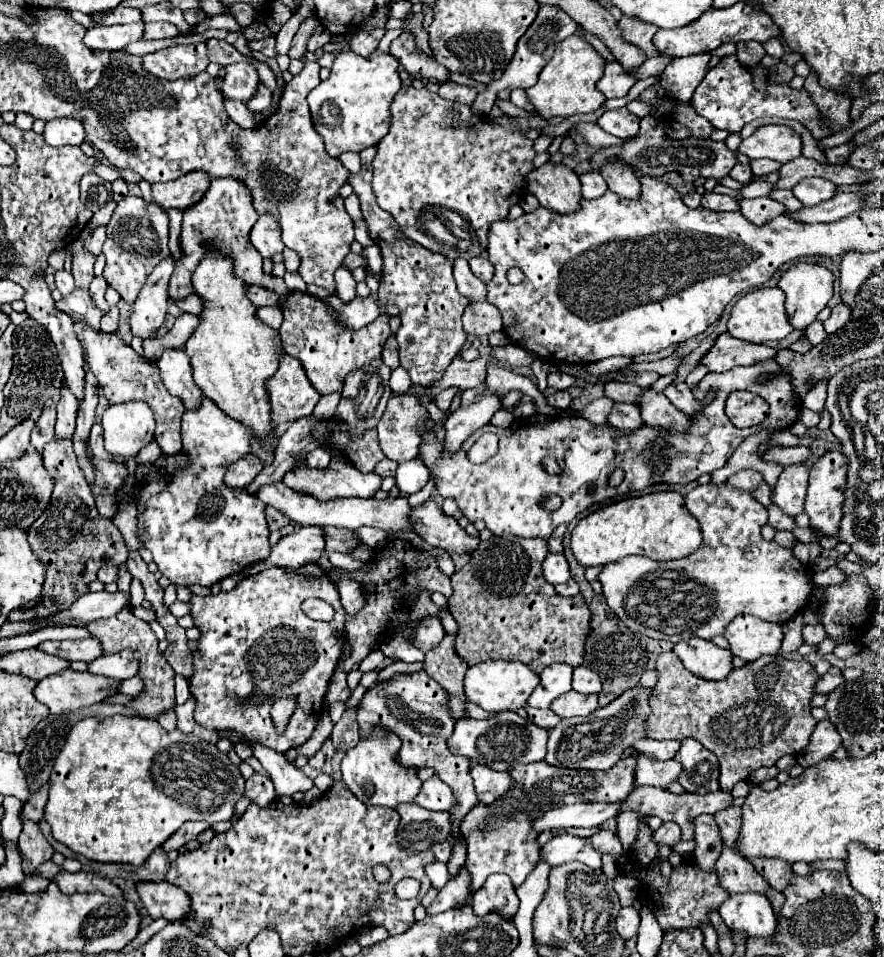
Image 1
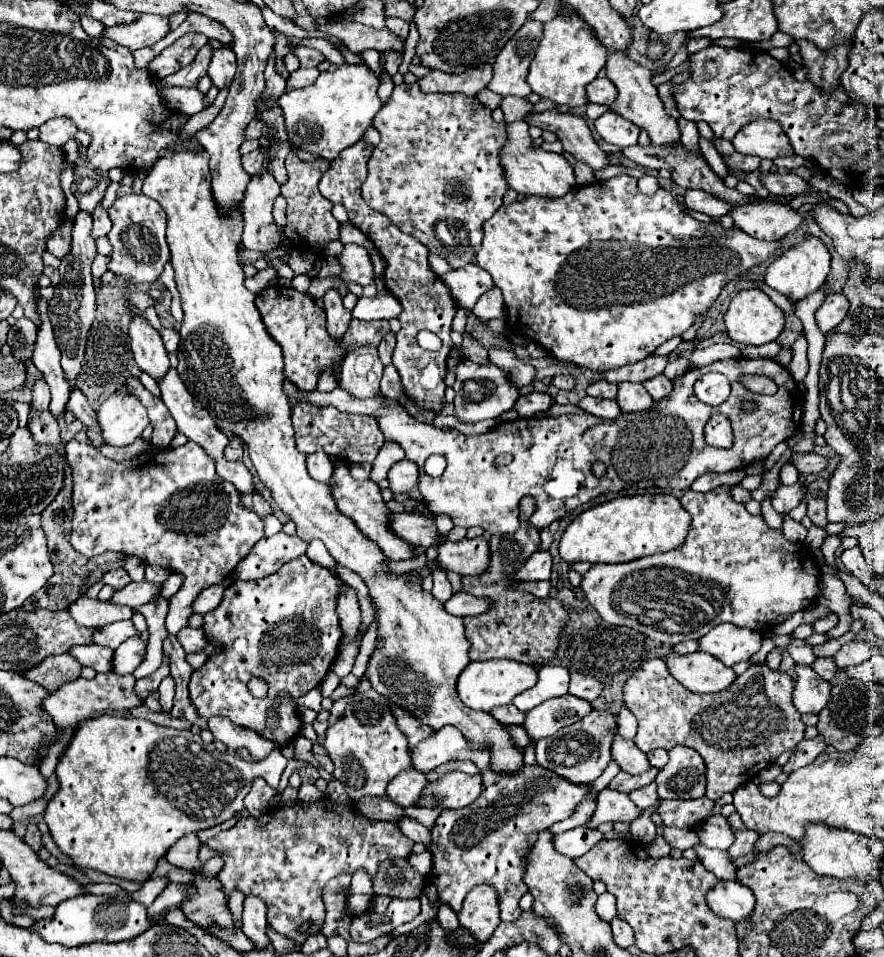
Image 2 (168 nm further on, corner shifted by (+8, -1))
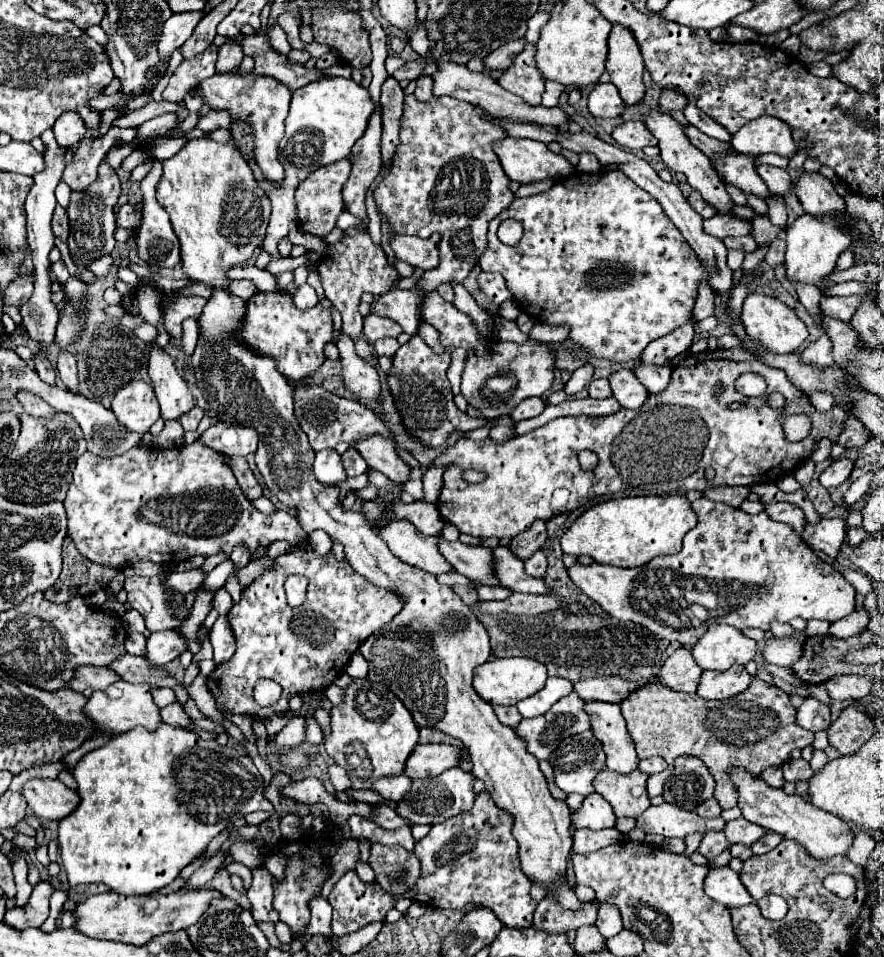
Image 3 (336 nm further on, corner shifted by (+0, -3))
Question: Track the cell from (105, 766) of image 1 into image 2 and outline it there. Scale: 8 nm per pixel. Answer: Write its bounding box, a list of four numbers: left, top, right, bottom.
[44,714,286,882]

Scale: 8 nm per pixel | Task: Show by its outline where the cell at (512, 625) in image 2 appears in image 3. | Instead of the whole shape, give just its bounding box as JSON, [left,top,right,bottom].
[510,520,546,560]

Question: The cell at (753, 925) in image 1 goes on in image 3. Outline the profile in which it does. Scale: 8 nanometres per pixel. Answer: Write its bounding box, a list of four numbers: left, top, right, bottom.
[704,866,754,908]

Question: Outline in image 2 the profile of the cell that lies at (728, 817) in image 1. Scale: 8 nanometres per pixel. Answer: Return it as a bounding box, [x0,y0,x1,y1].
[726,812,758,862]

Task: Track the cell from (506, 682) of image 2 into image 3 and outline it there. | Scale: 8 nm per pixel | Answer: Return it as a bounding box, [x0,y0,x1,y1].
[474,658,548,706]

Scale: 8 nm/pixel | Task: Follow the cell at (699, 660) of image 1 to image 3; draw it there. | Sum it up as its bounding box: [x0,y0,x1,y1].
[696,666,752,700]

